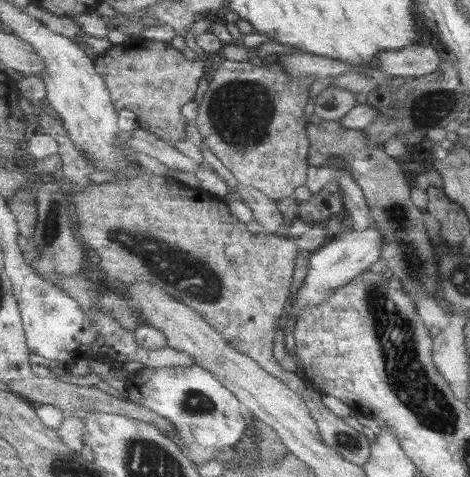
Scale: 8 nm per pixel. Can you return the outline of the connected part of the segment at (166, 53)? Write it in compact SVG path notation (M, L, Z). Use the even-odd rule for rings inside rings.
M139 36L130 38L122 44L113 45L104 54L98 55L95 63L98 72L102 73L113 92L114 104L117 105L118 112L122 109L132 110L138 116L139 123L147 125L151 132L173 145L178 140L186 140L186 126L189 118L183 113L183 106L193 101L198 94L200 82L207 73L204 60L188 60L186 54L175 48L171 42L152 41Z

